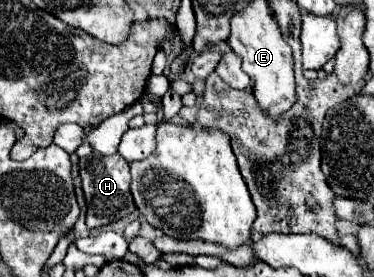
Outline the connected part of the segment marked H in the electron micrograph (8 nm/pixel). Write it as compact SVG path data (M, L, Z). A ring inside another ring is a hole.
M92 153L88 157L88 163L80 169L80 175L82 175L84 193L86 193L86 205L88 205L86 225L90 229L114 223L114 221L130 215L136 209L132 193L130 193L128 161L120 153L114 153L114 155L100 155L100 153L96 155L96 153Z

